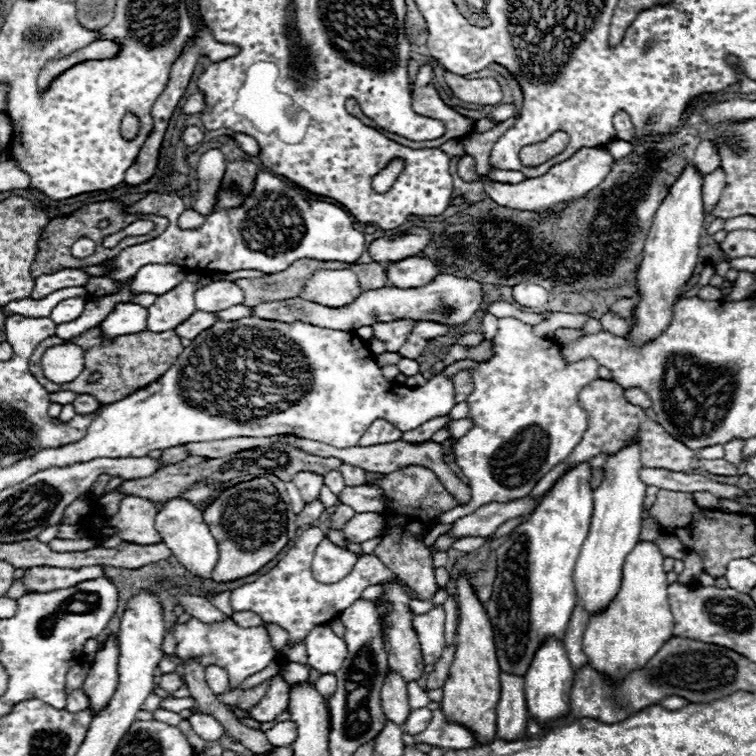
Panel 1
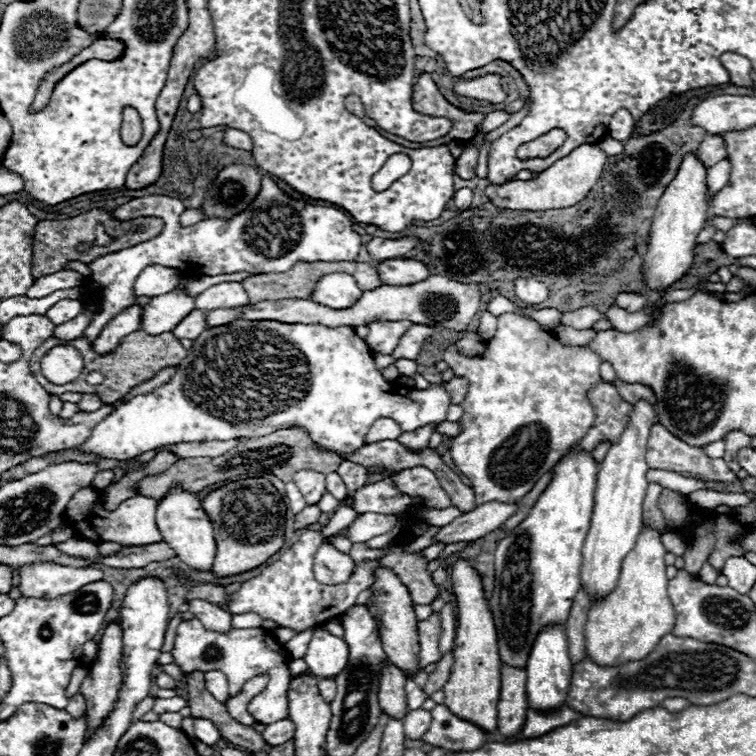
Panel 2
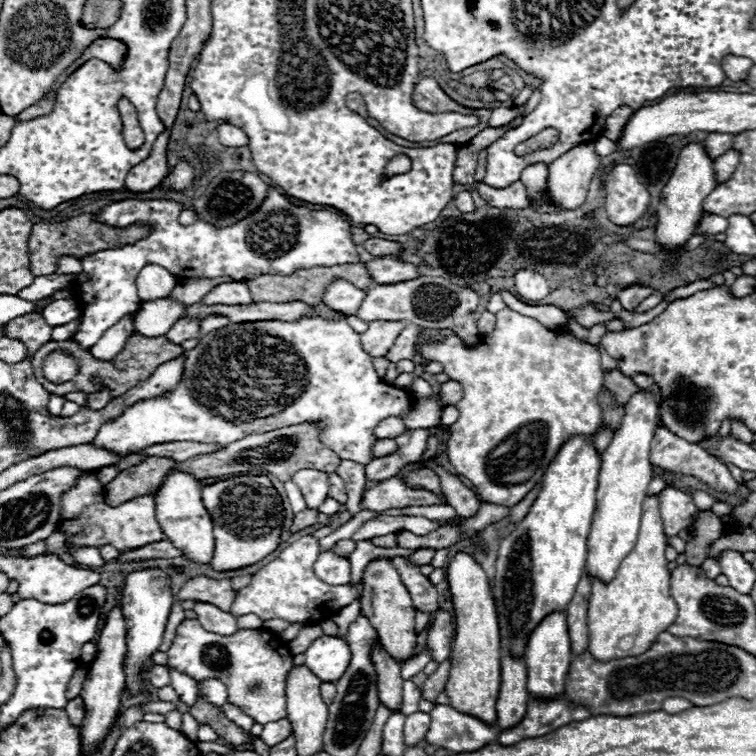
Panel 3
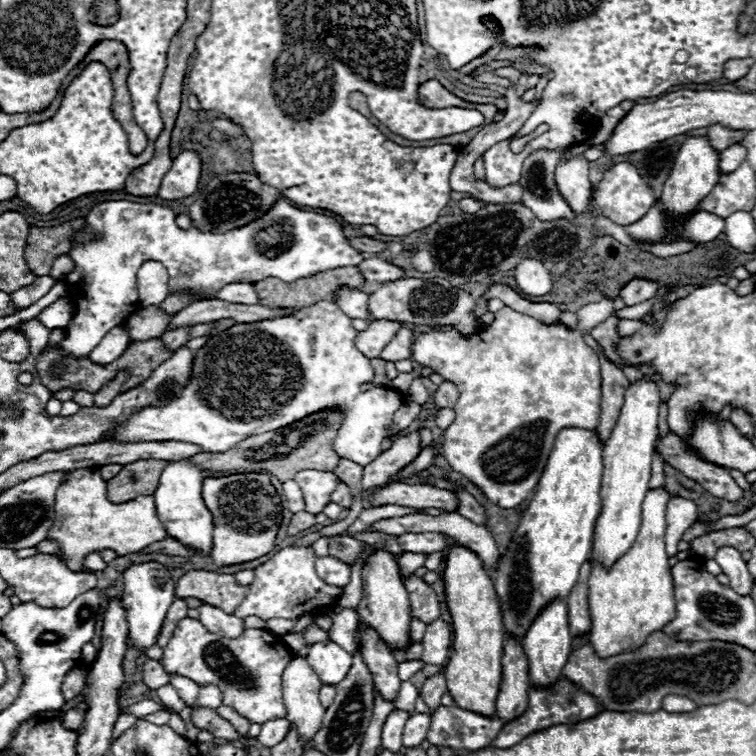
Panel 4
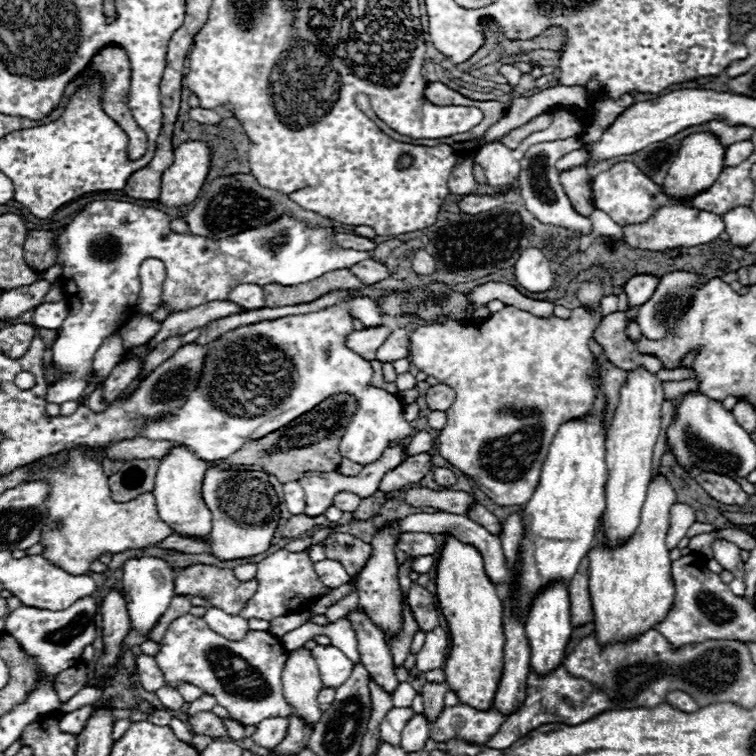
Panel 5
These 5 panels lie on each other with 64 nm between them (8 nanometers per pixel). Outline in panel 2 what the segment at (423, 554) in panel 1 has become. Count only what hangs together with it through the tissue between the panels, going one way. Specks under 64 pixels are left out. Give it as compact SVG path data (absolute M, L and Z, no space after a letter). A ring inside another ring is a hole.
M414 466L414 468L394 472L392 480L400 488L400 492L410 494L410 496L424 496L428 500L426 506L430 506L430 508L452 506L448 494L442 490L434 472L424 466ZM396 542L384 550L388 554L380 560L380 564L392 568L400 580L410 590L414 604L432 604L438 596L438 586L432 582L432 576L426 572L426 560L418 554L406 554L404 544Z

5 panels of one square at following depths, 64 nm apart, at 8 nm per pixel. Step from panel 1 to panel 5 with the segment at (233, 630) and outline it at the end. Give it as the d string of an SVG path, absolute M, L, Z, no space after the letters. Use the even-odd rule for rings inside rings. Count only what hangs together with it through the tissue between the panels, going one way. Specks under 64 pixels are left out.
M184 614L170 624L154 658L164 674L166 686L176 688L182 682L188 682L202 688L242 726L254 726L264 718L292 714L292 706L282 692L282 668L288 652L270 632L250 630L248 638L230 642L212 632L202 618Z

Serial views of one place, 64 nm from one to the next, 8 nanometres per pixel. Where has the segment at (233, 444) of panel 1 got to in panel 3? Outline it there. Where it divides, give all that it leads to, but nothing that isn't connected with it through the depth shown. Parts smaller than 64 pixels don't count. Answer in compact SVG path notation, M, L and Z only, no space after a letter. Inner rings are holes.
M166 442L166 444L154 444L154 446L148 446L148 448L142 448L138 450L136 454L142 454L142 456L166 456L174 462L184 462L192 456L198 456L198 454L210 454L210 452L216 452L220 450L218 446L212 446L212 444L198 444L198 442Z

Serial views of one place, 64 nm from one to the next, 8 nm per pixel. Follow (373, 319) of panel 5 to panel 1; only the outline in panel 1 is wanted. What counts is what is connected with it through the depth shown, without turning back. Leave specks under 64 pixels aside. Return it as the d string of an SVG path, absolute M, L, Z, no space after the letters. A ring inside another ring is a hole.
M318 270L304 286L300 298L324 306L344 306L360 296L356 274L350 270Z

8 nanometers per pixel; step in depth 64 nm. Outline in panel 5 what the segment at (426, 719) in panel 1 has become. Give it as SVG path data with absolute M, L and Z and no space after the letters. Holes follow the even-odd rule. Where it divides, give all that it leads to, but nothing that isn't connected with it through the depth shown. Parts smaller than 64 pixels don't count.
M416 714L412 716L412 720L408 720L404 732L402 732L402 748L406 752L416 752L422 750L426 740L428 740L428 720L424 714Z

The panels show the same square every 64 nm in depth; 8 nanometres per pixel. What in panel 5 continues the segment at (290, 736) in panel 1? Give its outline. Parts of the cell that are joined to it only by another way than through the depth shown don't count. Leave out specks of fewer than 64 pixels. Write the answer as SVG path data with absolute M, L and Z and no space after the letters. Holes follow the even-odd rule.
M266 718L260 724L256 724L256 732L250 736L258 746L274 748L278 746L288 730L288 718Z

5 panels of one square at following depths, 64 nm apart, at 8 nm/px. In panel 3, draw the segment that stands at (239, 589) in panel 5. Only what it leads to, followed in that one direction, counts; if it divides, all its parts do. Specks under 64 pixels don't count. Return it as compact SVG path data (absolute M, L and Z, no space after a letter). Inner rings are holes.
M194 576L184 582L178 592L178 600L210 602L224 612L230 612L238 590L232 590L232 580L214 580L210 576Z

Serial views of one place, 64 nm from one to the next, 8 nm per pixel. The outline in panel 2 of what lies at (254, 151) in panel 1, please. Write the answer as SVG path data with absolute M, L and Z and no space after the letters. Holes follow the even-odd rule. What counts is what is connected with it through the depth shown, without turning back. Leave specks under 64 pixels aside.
M226 128L224 130L224 144L232 146L232 148L242 148L242 150L250 150L252 148L252 138L242 132L242 130L234 130L234 128Z

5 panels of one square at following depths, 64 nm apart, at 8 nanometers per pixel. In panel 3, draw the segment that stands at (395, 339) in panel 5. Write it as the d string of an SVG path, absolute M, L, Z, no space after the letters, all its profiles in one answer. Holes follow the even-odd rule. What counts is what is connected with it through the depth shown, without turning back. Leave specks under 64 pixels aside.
M408 326L398 334L396 342L390 346L390 350L384 354L384 358L390 362L398 362L398 360L406 360L406 358L412 360L416 354L416 346L418 346L418 328Z

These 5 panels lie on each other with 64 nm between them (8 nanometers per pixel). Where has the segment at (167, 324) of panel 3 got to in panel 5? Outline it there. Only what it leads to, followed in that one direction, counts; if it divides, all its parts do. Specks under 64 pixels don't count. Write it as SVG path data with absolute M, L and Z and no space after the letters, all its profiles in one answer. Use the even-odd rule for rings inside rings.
M134 314L124 324L124 328L120 328L120 338L122 338L124 350L132 350L136 346L146 344L158 330L160 330L160 322L150 320L148 314Z

